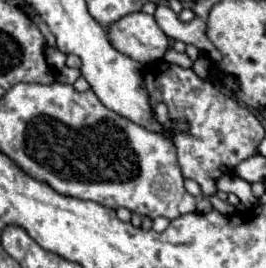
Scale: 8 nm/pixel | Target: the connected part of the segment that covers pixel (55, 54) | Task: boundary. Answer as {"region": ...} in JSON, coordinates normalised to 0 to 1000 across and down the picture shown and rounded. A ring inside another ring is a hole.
{"region":[[[173,175],[165,183],[165,205],[173,205],[173,228],[188,235],[188,250],[203,257],[203,265],[226,265],[241,243],[248,243],[248,198],[233,198],[218,175]]]}

